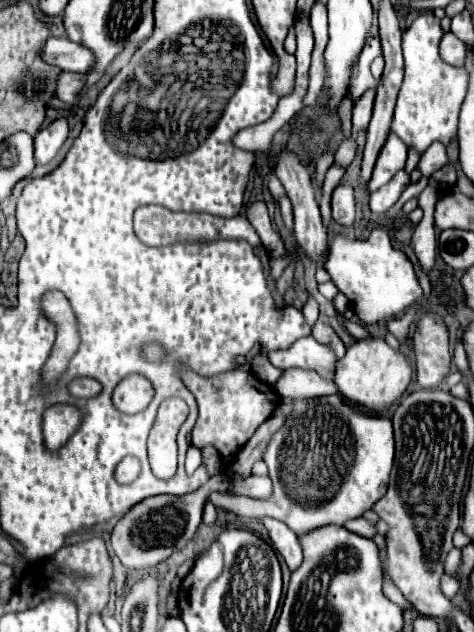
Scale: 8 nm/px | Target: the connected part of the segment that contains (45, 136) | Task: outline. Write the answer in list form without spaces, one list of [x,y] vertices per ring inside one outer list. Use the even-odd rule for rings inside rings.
[[[58,119],[58,121],[50,123],[48,127],[40,129],[40,133],[34,139],[36,163],[48,165],[56,157],[60,147],[64,145],[66,137],[68,137],[68,121],[66,119]]]

